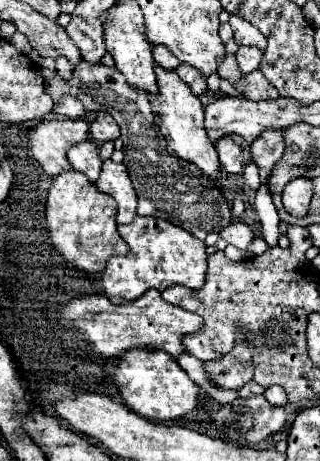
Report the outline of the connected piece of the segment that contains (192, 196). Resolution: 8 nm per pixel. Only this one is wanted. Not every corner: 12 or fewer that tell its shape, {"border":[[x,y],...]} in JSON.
{"border":[[80,65],[46,81],[120,125],[138,215],[202,241],[232,221],[220,187],[168,151],[146,93]]}

